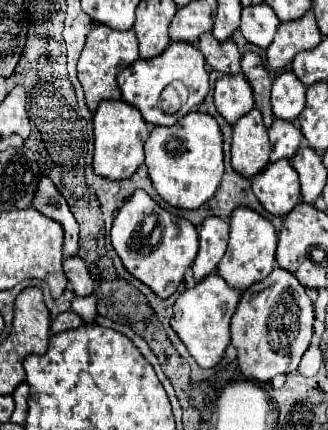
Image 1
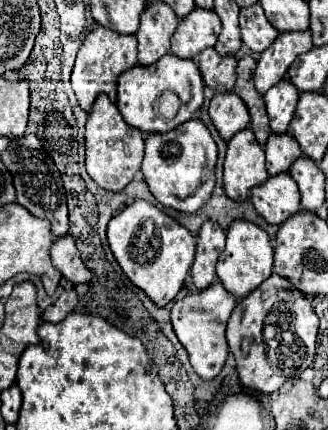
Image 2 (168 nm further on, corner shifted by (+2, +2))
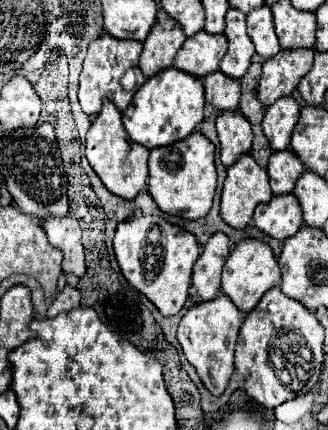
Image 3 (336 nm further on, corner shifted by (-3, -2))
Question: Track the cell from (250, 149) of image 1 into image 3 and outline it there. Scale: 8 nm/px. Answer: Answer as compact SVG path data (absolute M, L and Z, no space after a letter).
M250 152L238 156L238 160L228 168L228 176L222 188L220 214L232 228L246 228L252 220L256 204L268 202L272 198L270 182L266 170L256 164Z

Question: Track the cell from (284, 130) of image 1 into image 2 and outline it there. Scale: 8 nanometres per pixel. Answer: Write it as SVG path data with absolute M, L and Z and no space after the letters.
M271 134L265 144L265 154L267 154L269 176L277 176L281 172L289 172L291 164L303 152L291 134Z

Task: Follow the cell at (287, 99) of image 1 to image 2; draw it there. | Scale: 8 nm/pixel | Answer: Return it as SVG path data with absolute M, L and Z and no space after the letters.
M281 80L273 88L265 92L265 106L269 114L269 126L273 134L283 134L289 130L289 122L295 114L295 106L299 100L297 88L289 80Z

